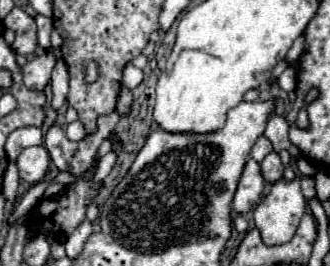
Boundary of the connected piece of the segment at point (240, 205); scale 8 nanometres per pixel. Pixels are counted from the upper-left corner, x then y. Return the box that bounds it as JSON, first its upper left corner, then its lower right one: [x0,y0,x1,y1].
[233,158,265,214]

